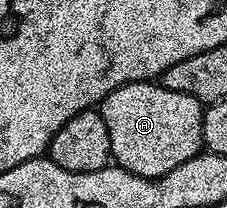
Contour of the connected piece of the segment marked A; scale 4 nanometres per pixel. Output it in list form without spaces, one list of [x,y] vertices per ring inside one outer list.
[[[138,81],[125,87],[117,87],[109,96],[100,101],[98,113],[103,116],[103,127],[109,131],[111,156],[120,169],[127,169],[133,175],[142,177],[160,177],[196,157],[204,148],[203,144],[203,110],[204,102],[193,95],[181,91],[169,91],[162,83],[155,81]]]

